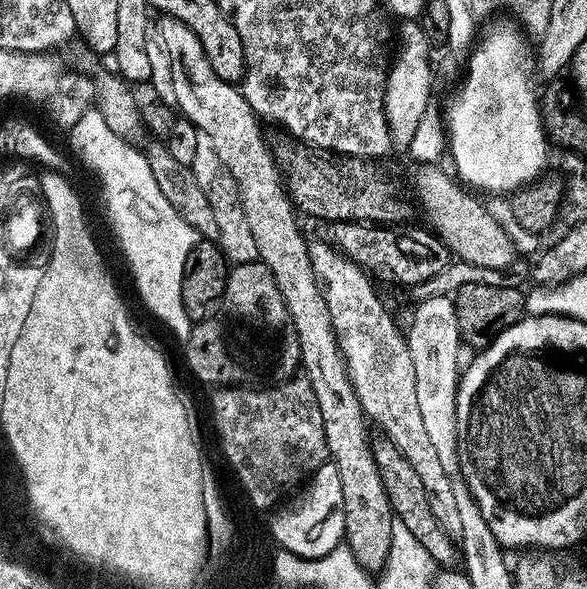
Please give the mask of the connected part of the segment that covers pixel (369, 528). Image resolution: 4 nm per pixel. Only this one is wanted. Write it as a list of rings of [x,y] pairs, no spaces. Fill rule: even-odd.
[[[159,16],[156,37],[171,55],[177,108],[182,109],[183,115],[195,125],[198,133],[212,139],[212,147],[216,155],[220,155],[220,163],[224,163],[232,179],[236,179],[240,203],[244,207],[244,219],[248,219],[252,240],[256,242],[258,260],[266,264],[268,271],[272,271],[276,287],[280,287],[280,295],[288,307],[288,315],[300,343],[300,365],[305,377],[312,383],[312,391],[320,407],[320,419],[324,419],[324,439],[328,443],[329,460],[333,461],[340,475],[346,528],[344,544],[351,549],[363,569],[381,570],[391,543],[394,512],[370,450],[371,438],[366,438],[367,420],[349,381],[345,361],[338,350],[329,321],[328,309],[322,300],[322,290],[314,277],[308,238],[298,226],[299,214],[286,191],[282,172],[270,153],[267,134],[262,134],[260,119],[252,111],[248,99],[244,99],[241,88],[220,79],[220,75],[212,71],[212,63],[208,63],[208,55],[200,39],[196,39],[196,35],[192,35],[192,31],[188,31],[180,19]]]

